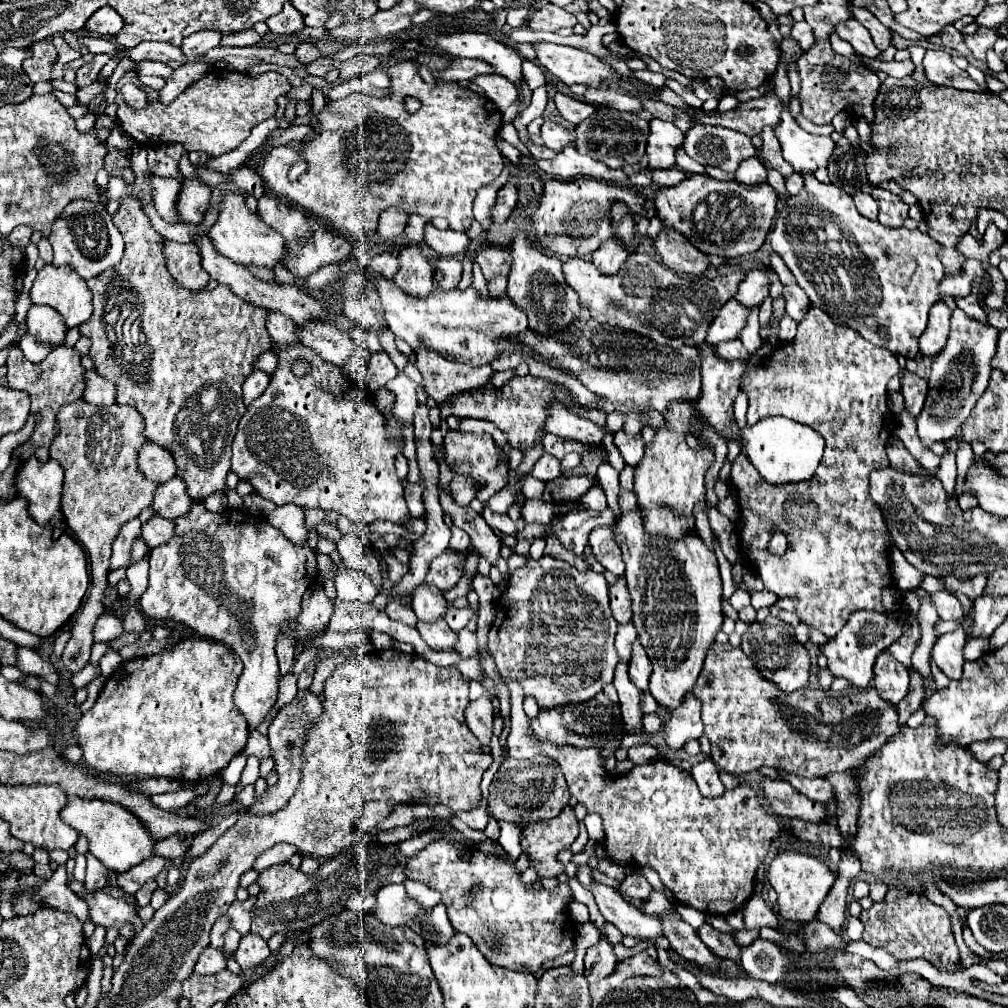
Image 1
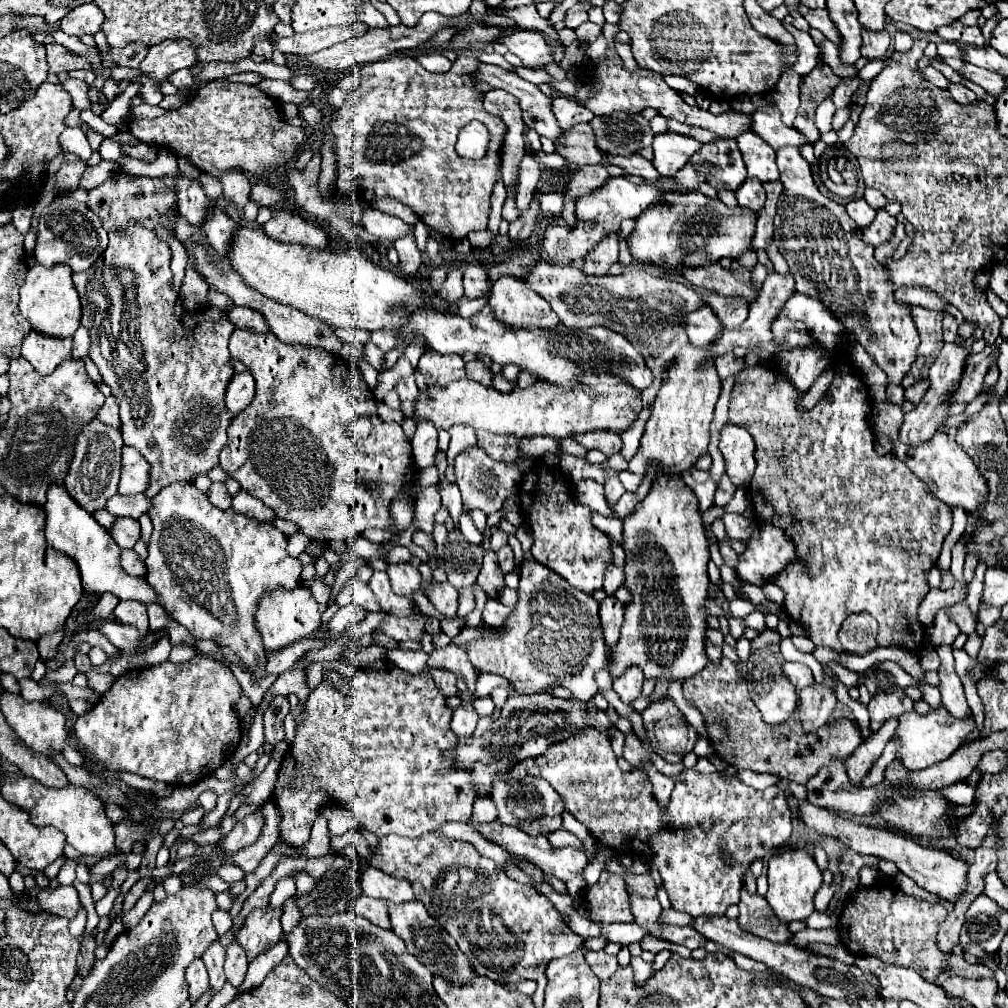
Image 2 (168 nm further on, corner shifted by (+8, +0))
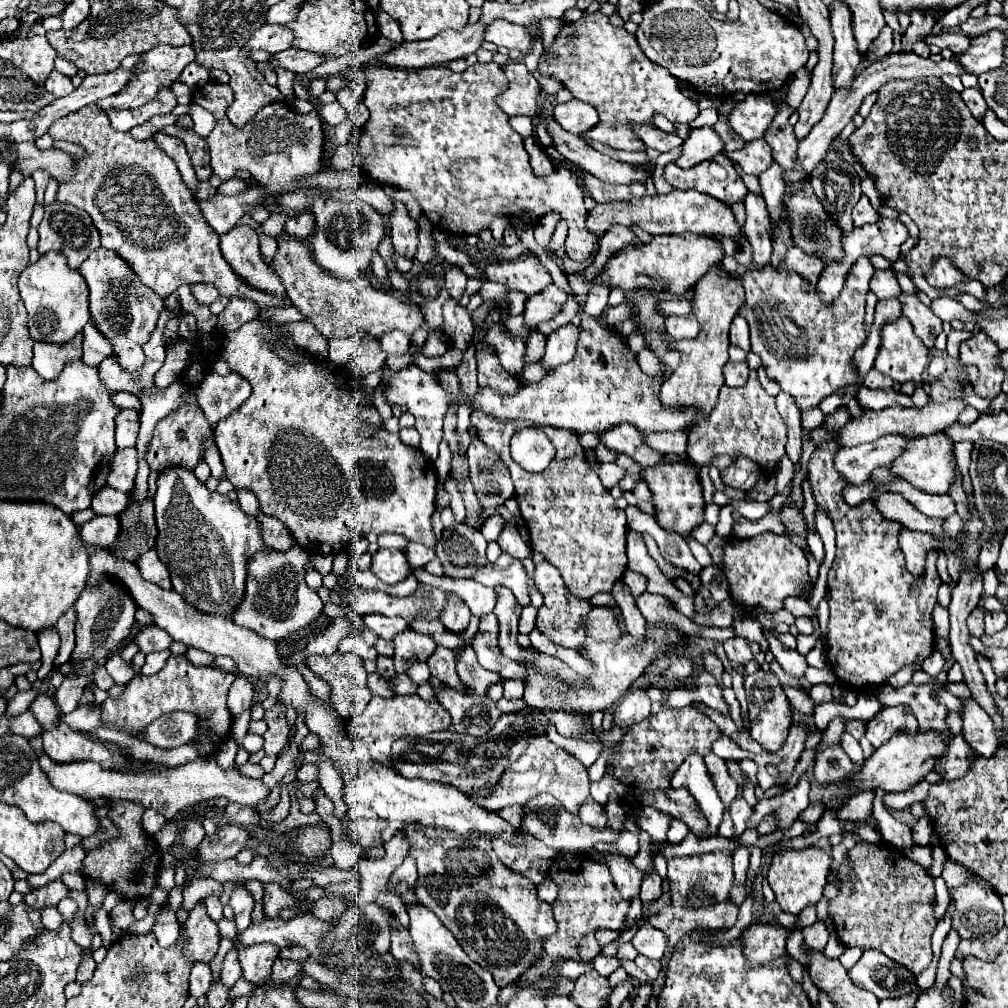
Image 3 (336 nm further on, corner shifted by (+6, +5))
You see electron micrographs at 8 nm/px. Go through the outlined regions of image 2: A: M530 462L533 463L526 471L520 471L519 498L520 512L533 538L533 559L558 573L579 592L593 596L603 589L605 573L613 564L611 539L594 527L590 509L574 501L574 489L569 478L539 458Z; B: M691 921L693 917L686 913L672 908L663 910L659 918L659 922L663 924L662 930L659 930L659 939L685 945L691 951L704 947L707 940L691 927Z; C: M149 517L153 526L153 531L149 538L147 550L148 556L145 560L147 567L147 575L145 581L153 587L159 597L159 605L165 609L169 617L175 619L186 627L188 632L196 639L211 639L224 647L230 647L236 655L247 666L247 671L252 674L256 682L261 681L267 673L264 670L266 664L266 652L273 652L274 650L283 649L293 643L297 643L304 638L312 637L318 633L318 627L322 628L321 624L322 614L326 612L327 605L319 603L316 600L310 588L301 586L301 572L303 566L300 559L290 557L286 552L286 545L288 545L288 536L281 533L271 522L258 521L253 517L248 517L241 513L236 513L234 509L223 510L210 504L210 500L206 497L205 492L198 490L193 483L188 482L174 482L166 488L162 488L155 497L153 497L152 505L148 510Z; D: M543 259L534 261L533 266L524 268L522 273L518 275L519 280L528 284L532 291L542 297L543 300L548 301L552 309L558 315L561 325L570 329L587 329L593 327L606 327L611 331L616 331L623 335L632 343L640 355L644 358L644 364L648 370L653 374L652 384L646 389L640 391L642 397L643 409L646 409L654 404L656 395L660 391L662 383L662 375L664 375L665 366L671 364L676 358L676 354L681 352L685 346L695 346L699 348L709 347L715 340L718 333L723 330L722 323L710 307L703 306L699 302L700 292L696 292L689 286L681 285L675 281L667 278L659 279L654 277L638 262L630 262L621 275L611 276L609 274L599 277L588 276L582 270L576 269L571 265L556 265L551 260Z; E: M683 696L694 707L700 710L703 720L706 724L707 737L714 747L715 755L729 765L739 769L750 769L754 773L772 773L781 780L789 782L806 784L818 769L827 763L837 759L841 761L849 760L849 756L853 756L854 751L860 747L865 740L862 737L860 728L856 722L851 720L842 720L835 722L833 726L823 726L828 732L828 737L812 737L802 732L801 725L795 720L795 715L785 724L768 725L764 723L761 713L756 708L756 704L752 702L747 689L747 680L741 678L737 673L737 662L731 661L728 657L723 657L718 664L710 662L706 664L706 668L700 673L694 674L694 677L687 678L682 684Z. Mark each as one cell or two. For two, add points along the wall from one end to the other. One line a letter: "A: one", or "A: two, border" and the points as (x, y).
A: one
B: two, border (663, 924), (677, 925), (690, 926)
C: two, border (300, 586), (267, 590), (257, 602), (253, 614), (254, 626), (262, 646), (267, 651)
D: two, border (702, 306), (691, 310), (685, 316), (685, 334), (690, 344)
E: one

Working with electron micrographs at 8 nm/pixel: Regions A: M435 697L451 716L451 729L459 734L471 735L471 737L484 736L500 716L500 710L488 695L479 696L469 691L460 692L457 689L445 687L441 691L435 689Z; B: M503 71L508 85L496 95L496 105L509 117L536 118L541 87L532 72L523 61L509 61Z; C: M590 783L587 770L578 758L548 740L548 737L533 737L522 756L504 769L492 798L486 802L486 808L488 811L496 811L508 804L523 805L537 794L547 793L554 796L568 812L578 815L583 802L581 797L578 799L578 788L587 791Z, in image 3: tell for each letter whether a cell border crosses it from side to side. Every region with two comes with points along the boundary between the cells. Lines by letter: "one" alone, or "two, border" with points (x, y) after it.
A: one
B: one
C: one

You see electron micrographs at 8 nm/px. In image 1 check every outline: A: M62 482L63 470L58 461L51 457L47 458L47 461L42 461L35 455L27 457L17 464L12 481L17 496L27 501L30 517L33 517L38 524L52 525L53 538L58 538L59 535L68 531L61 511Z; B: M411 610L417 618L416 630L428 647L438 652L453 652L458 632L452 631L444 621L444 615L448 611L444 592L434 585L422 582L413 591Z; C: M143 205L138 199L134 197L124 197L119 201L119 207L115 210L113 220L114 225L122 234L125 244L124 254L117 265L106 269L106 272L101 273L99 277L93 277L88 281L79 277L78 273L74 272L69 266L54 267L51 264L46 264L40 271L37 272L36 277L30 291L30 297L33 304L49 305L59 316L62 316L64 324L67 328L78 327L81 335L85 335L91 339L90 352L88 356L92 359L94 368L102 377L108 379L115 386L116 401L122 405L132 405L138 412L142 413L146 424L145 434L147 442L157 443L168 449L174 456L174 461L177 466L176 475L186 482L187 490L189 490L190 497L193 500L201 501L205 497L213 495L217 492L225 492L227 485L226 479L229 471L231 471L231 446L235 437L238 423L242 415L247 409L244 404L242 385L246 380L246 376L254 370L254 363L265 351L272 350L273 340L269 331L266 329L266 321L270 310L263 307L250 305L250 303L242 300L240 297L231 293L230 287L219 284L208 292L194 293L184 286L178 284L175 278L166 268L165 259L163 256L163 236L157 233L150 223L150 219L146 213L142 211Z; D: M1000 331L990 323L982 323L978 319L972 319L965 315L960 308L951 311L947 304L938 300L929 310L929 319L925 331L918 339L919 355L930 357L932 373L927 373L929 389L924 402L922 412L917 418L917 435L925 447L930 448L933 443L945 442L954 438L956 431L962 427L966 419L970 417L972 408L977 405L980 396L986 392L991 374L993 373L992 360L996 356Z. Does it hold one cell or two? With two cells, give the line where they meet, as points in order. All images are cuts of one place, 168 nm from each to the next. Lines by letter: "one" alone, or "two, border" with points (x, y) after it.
A: one
B: two, border (443, 619), (439, 619), (434, 623), (424, 623), (419, 619), (417, 620)
C: two, border (86, 281), (86, 286), (91, 292), (92, 311), (90, 316), (77, 326)
D: two, border (953, 311), (949, 316), (948, 334), (945, 344), (935, 357), (931, 359)

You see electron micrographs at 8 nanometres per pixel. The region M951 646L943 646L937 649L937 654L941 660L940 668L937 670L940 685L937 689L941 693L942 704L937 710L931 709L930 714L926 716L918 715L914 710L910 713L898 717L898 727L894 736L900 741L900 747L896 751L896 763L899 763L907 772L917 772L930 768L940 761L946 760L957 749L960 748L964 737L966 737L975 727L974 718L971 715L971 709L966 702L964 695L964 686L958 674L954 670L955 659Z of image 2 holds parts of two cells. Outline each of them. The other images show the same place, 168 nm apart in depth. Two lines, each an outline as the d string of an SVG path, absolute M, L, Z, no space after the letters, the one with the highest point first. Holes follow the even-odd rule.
M943 646L937 649L937 654L941 660L940 668L937 670L940 685L937 689L941 693L941 706L945 706L945 710L950 713L955 720L970 720L971 709L966 702L964 695L964 686L958 674L954 670L955 659L951 646Z
M941 706L937 710L931 709L930 714L926 714L926 716L918 715L913 710L898 717L897 720L898 727L894 736L900 741L900 747L897 748L895 758L896 763L906 768L907 772L921 771L946 760L960 748L964 737L971 733L975 727L973 717L970 720L955 720L945 710L945 706Z

